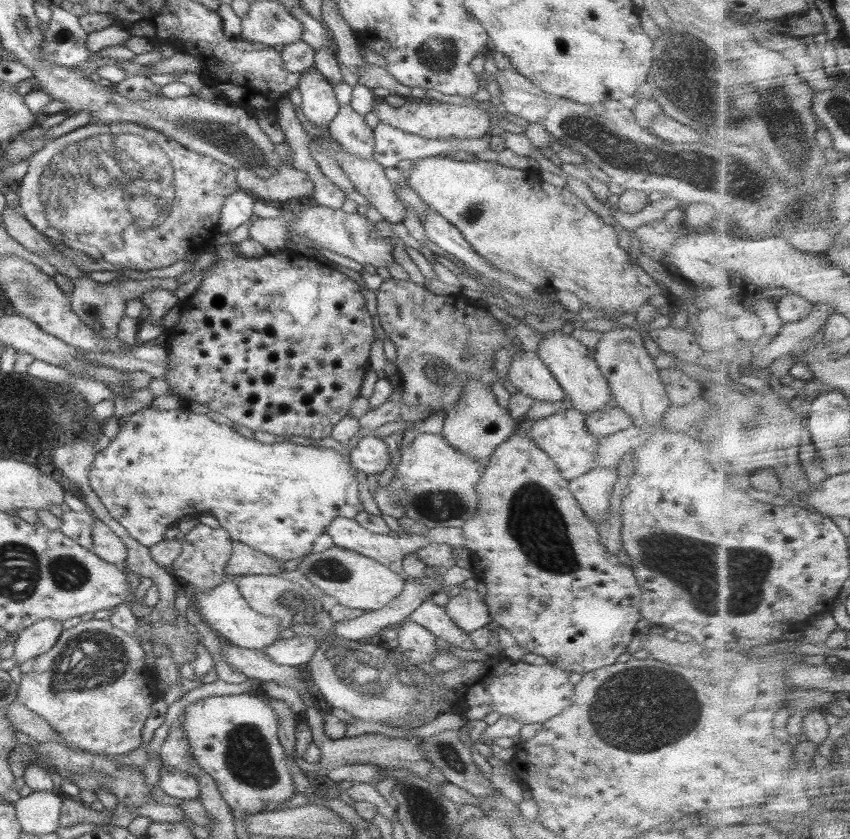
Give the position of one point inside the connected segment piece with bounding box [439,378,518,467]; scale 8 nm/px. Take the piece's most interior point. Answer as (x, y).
(476, 424)

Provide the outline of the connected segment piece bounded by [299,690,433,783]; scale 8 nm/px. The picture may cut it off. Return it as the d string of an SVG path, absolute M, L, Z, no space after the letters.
M306 690L299 692L302 695L302 699L305 700L307 710L303 720L307 722L310 730L312 730L313 742L320 748L322 753L321 759L317 764L321 770L316 772L306 772L310 779L316 783L323 783L326 777L327 770L331 768L338 768L347 764L377 764L378 766L390 769L404 768L410 772L416 772L420 777L427 778L432 775L433 764L430 760L424 758L424 752L422 752L420 737L395 737L390 738L388 736L376 733L365 733L354 737L344 737L338 740L332 740L325 734L324 718L320 714L319 709L314 699L309 696Z

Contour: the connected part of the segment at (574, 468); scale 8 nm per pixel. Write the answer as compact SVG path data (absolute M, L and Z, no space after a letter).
M565 409L550 416L539 418L528 430L528 436L546 452L554 461L554 466L560 470L564 480L569 482L582 476L596 467L598 439L586 428L587 415L576 409Z

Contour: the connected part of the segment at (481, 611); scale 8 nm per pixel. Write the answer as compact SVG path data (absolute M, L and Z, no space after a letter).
M463 588L456 596L450 596L446 607L448 618L461 628L465 633L469 633L488 625L490 614L483 601L483 595L476 589Z

